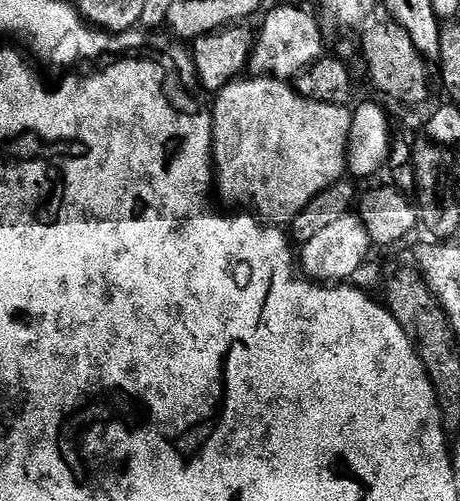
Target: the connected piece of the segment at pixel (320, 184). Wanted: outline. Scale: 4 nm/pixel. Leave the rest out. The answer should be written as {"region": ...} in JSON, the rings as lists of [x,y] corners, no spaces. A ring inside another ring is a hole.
{"region":[[[252,76],[237,78],[231,84],[226,85],[220,92],[215,93],[213,104],[210,104],[212,114],[212,162],[214,165],[214,192],[221,196],[228,204],[237,204],[237,209],[247,210],[257,217],[268,222],[288,222],[292,217],[298,215],[314,198],[314,194],[322,194],[326,186],[338,182],[345,175],[348,162],[348,139],[350,138],[350,126],[352,125],[352,112],[347,107],[339,108],[333,104],[323,104],[322,102],[310,102],[302,98],[291,83],[278,80],[270,76]]]}

